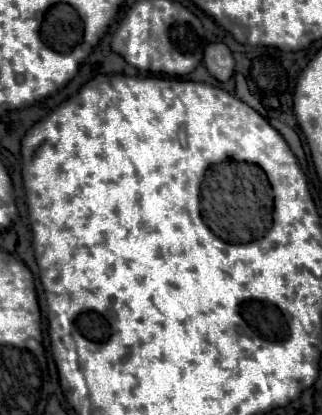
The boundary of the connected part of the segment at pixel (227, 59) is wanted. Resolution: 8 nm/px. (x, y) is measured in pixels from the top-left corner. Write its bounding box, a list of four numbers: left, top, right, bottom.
[203,43,233,81]

